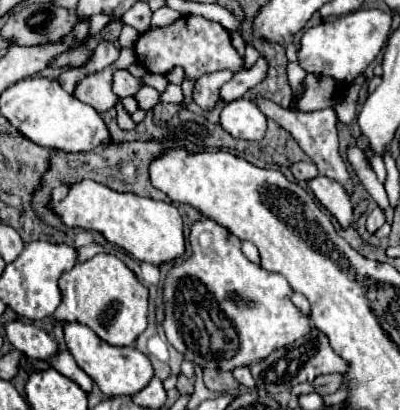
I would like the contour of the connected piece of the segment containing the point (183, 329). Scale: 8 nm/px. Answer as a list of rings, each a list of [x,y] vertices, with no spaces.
[[[201,216],[193,222],[191,234],[191,256],[177,260],[163,280],[163,328],[169,344],[179,350],[187,360],[201,368],[235,370],[239,366],[251,366],[265,360],[277,348],[299,340],[311,330],[311,320],[303,316],[291,302],[289,282],[275,272],[249,262],[241,252],[241,240],[215,220]]]

